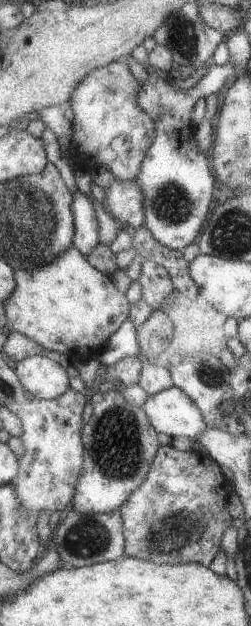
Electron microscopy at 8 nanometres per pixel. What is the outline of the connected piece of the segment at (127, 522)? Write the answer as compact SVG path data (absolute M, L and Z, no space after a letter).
M171 444L159 445L148 464L143 482L118 508L122 518L124 556L158 565L195 563L208 568L221 548L221 534L232 521L227 511L227 500L231 493L227 472L206 452L178 451Z

